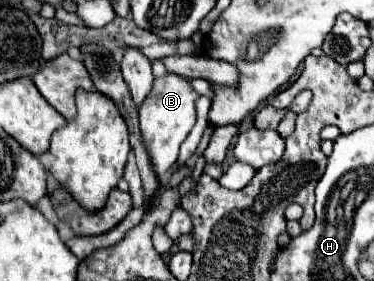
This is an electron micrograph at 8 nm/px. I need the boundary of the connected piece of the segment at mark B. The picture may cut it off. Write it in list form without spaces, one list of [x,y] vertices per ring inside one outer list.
[[[165,73],[165,77],[159,77],[153,81],[153,89],[139,109],[139,121],[141,121],[145,147],[151,155],[153,169],[159,177],[163,177],[169,171],[169,167],[177,161],[179,147],[195,125],[195,117],[197,117],[195,99],[199,97],[201,95],[191,87],[191,81],[175,73]]]

